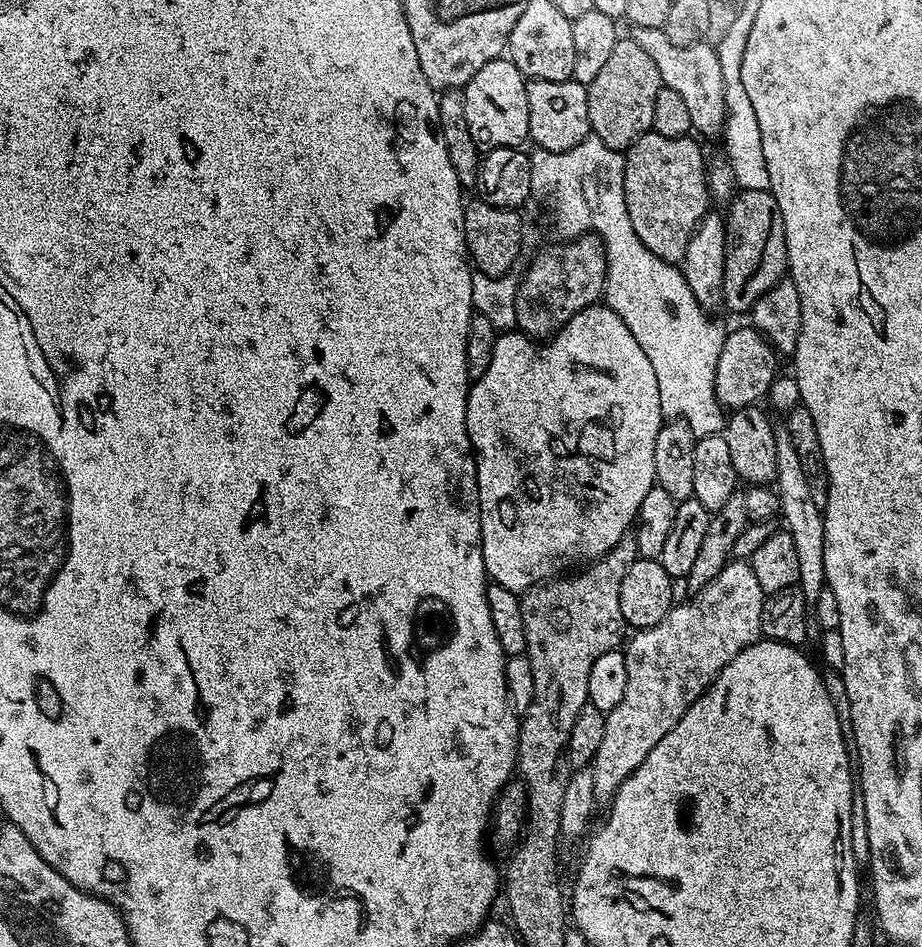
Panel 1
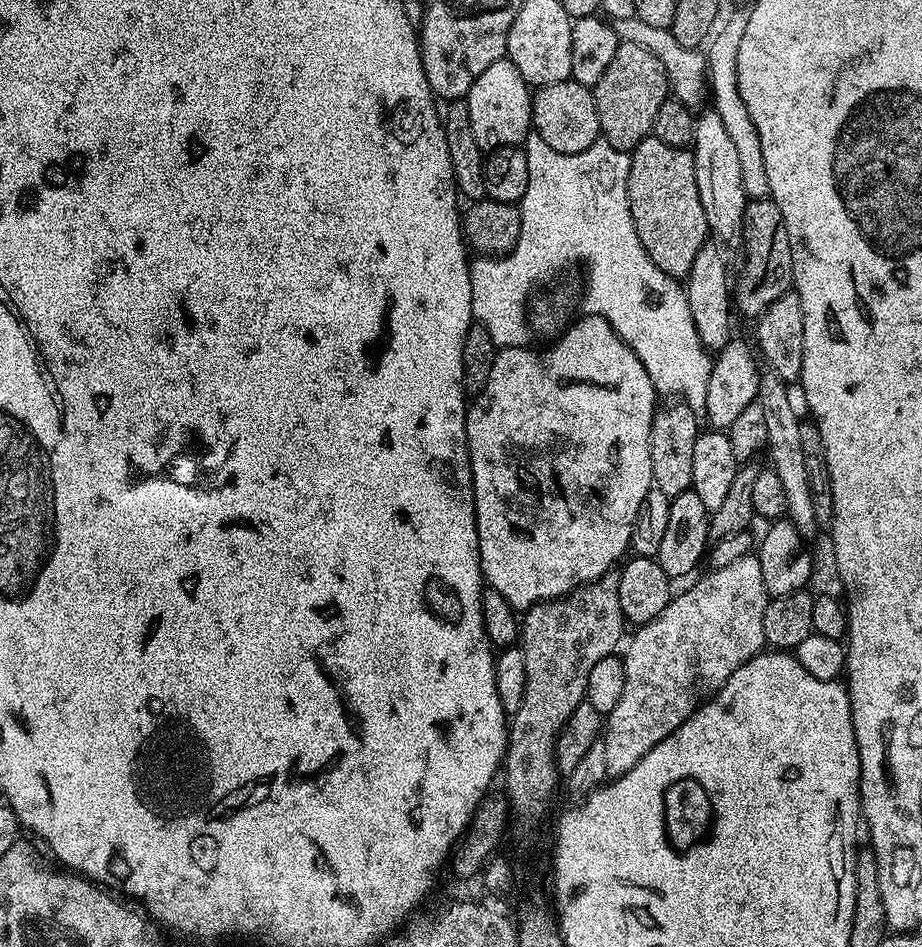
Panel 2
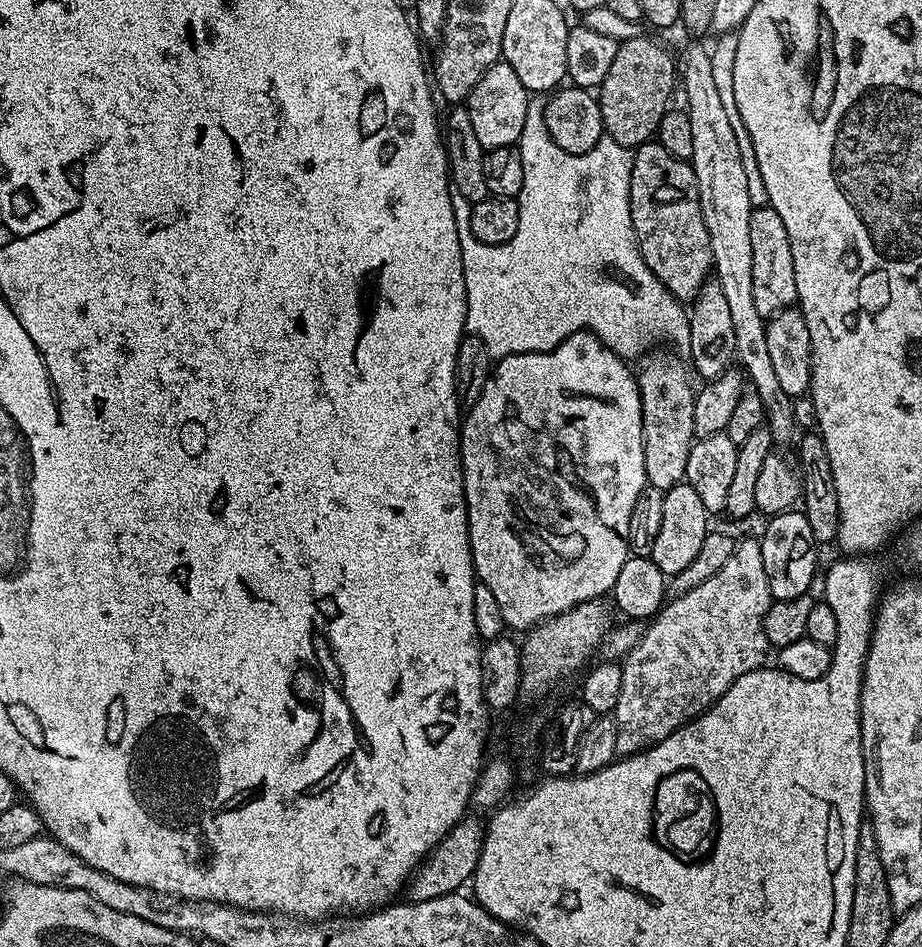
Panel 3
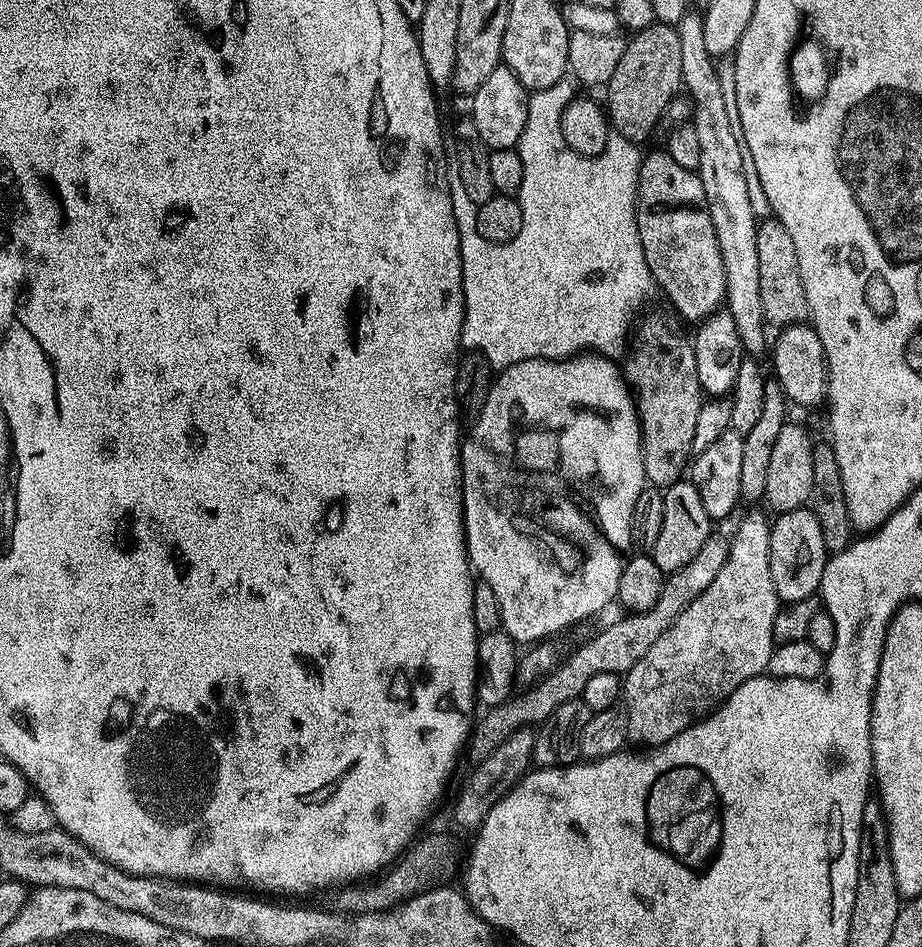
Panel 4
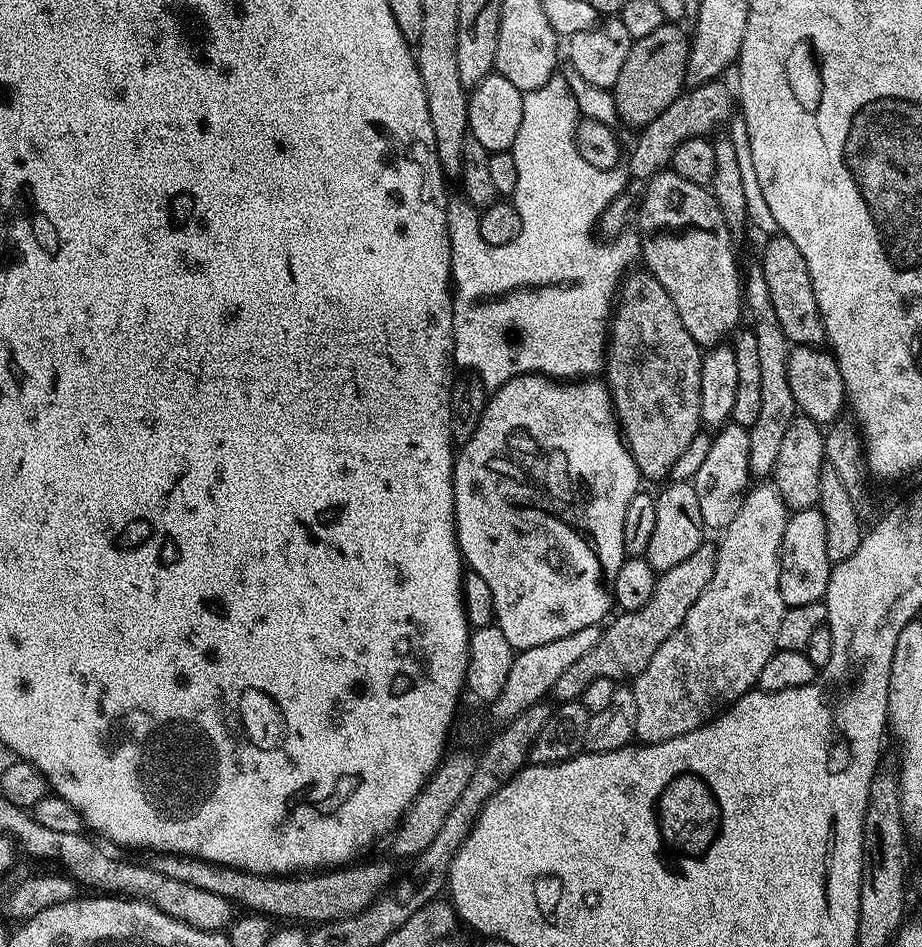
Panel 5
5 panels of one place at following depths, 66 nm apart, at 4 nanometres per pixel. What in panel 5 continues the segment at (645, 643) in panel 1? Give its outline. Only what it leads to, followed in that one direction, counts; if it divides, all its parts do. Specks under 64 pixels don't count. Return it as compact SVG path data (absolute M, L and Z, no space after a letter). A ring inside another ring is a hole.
M760 482L749 487L744 501L734 514L734 522L723 529L721 540L716 544L714 578L706 582L706 590L698 594L698 602L688 608L686 618L658 650L642 674L631 681L636 707L636 736L643 743L657 744L670 738L692 732L713 719L725 706L731 706L745 692L755 689L760 682L762 666L778 649L778 626L782 626L782 614L786 607L782 590L778 586L780 577L780 547L782 534L790 509L784 503L775 483Z

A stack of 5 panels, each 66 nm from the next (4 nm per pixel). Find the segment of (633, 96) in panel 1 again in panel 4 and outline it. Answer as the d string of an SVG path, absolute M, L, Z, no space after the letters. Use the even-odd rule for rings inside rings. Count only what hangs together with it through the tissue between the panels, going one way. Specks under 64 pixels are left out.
M651 24L625 43L622 59L606 85L606 115L615 135L643 142L664 120L664 111L683 85L682 49L677 29L670 24Z

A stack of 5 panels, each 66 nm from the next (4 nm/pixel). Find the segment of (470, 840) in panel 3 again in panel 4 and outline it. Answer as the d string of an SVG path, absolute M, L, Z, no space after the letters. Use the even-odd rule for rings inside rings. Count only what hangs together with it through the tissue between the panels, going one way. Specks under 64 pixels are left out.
M428 836L424 841L422 840L413 843L405 855L375 878L337 887L331 893L331 896L333 895L331 911L346 916L364 916L368 912L380 914L403 904L406 900L420 896L429 888L447 885L455 876L457 879L458 869L462 864L462 852L460 856L456 848L444 849L444 840L440 836ZM456 867L458 867L457 872Z

